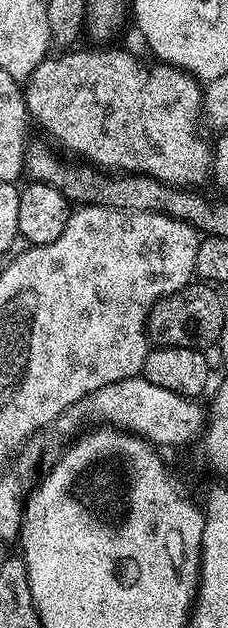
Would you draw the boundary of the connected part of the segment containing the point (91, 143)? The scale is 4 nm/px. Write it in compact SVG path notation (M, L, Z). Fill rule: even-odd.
M73 48L68 52L58 53L56 56L45 58L31 72L23 86L25 96L25 108L30 119L35 118L61 145L69 150L78 150L81 154L86 154L90 163L101 168L112 168L117 172L128 172L130 174L150 174L153 178L162 180L179 180L175 178L205 178L209 173L209 163L211 161L211 150L203 139L197 135L199 130L199 109L201 107L201 95L203 93L202 83L198 82L193 75L181 70L177 66L167 66L164 62L156 60L140 62L133 54L128 54L125 50L105 50L109 48L93 48L97 50L81 50Z

